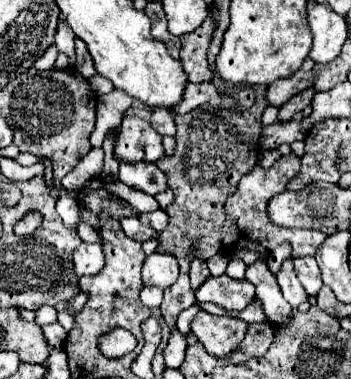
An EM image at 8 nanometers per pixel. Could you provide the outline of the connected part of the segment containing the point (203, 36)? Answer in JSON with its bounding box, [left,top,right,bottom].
[181,19,213,83]

